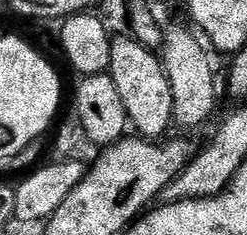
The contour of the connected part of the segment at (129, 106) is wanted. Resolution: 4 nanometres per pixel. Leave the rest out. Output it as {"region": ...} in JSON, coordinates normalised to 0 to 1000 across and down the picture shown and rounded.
{"region":[[[534,157],[457,166],[437,319],[466,345],[466,379],[498,430],[498,464],[522,502],[522,540],[591,600],[636,600],[672,570],[680,540],[704,536],[700,417],[676,311],[652,255],[623,221]]]}

